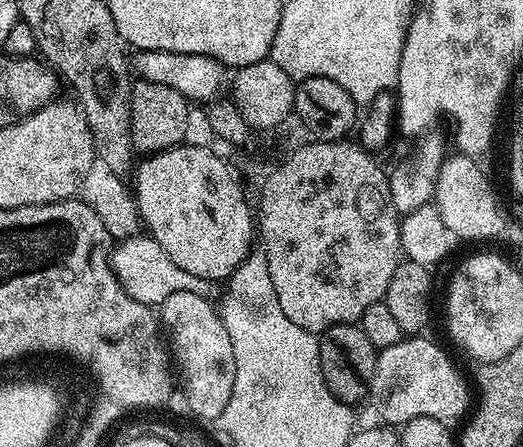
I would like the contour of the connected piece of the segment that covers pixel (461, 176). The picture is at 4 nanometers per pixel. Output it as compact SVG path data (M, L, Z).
M454 154L442 161L438 180L435 182L433 203L438 209L444 226L462 240L486 240L503 231L502 210L499 197L490 189L479 161L472 156Z

